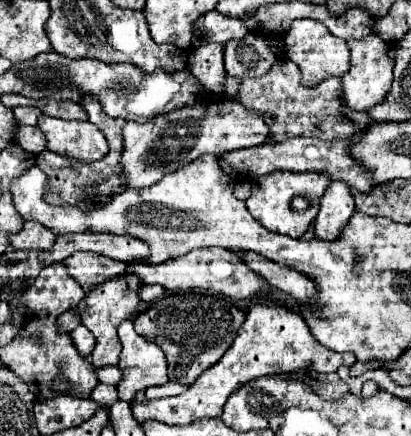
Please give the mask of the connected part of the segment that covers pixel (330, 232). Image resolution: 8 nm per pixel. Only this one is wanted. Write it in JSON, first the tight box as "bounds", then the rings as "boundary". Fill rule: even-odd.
{"bounds":[316,180,356,240],"boundary":[[[334,180],[326,188],[322,200],[320,200],[320,212],[316,216],[316,238],[322,240],[334,240],[338,238],[342,226],[350,220],[356,204],[350,192],[350,186],[346,182]]]}

